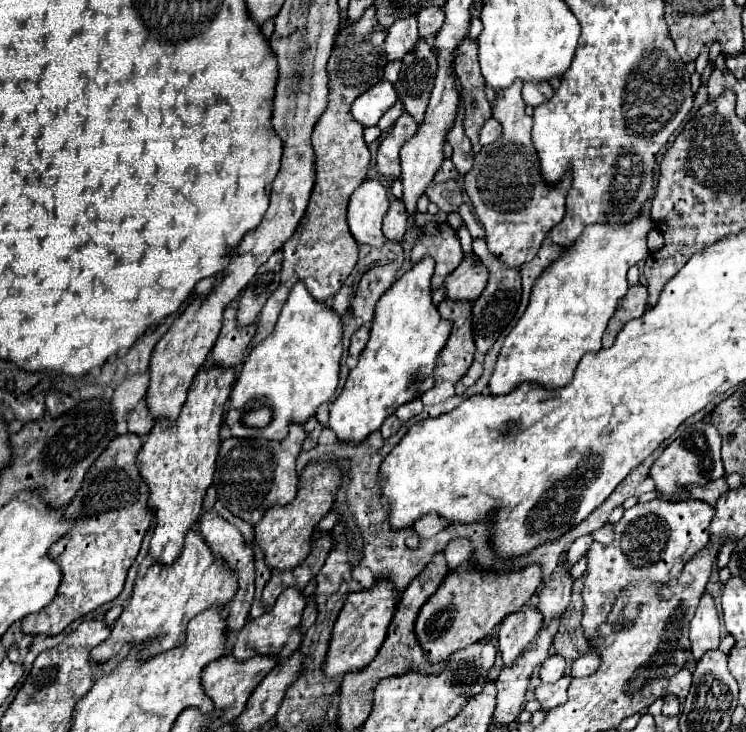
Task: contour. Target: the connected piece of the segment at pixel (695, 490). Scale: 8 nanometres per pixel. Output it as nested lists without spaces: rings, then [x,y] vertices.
[[[724,477],[714,479],[706,485],[686,485],[686,491],[692,495],[692,499],[700,499],[700,501],[706,501],[710,505],[716,505],[718,497],[722,493],[726,493],[726,489],[728,489],[728,483],[726,483]]]

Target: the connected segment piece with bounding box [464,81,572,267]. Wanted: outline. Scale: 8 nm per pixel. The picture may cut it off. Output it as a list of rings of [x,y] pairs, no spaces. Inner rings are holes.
[[[522,81],[496,93],[496,99],[492,101],[492,117],[504,125],[502,137],[480,149],[470,173],[464,177],[464,189],[476,217],[486,229],[488,249],[510,267],[520,267],[526,261],[532,261],[548,231],[564,219],[564,199],[572,181],[570,173],[566,173],[558,185],[546,185],[530,139],[530,117],[524,113],[525,109]]]

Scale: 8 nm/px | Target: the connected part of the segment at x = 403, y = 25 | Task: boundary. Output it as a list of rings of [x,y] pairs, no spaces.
[[[406,17],[396,21],[386,37],[386,53],[392,59],[402,59],[406,53],[410,53],[418,43],[418,19]]]

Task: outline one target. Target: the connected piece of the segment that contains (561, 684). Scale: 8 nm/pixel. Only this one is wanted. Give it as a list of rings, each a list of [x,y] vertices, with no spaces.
[[[562,677],[556,683],[542,683],[542,685],[536,687],[536,699],[542,703],[542,707],[546,711],[550,711],[552,707],[562,705],[568,699],[566,697],[568,685],[570,685],[570,679],[568,677]]]

